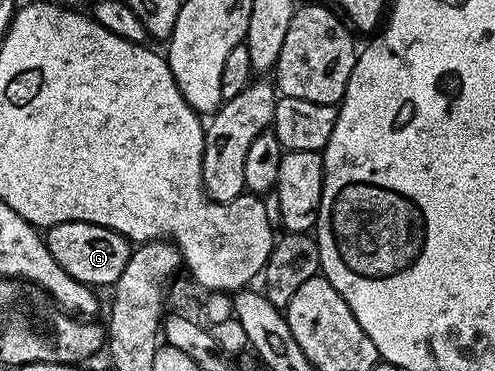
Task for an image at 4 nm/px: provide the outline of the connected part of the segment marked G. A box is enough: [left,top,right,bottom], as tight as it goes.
[45,220,133,286]

